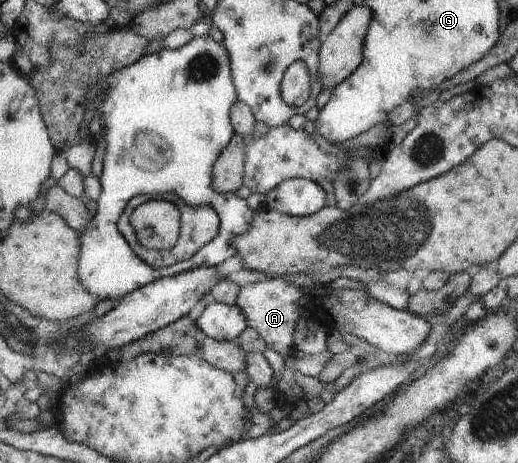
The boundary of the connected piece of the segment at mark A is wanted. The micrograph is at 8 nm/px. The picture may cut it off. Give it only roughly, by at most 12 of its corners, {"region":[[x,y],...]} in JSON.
{"region":[[284,277],[239,287],[235,305],[284,360],[310,296]]}

